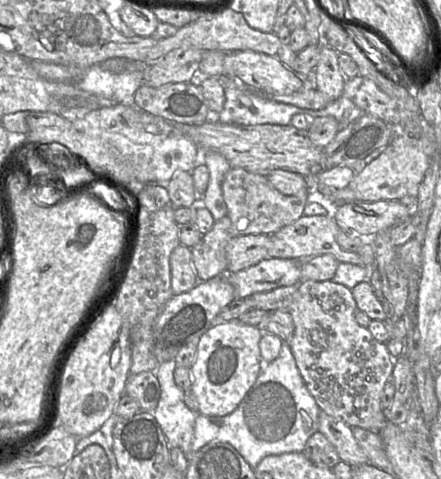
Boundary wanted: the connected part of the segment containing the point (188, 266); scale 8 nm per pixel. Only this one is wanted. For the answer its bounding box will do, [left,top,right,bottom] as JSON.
[170,244,198,295]

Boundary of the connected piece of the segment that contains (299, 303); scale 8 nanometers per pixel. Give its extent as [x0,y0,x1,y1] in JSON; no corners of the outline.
[286,280,394,432]

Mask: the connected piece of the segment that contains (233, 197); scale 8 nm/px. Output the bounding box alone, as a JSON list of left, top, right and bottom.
[222,167,317,237]

